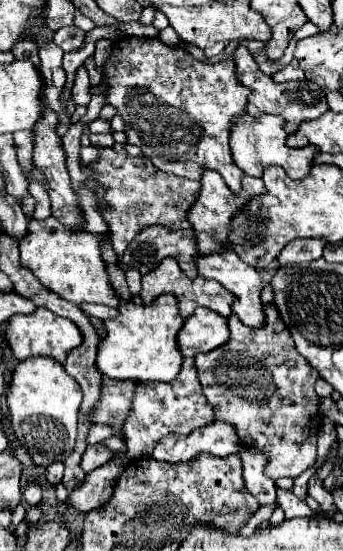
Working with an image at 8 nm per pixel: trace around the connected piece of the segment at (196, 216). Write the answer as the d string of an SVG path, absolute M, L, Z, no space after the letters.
M206 171L202 175L202 191L196 199L196 203L192 205L192 209L188 211L188 219L192 223L192 229L196 233L196 241L198 241L198 251L200 255L210 255L210 251L226 251L230 249L230 245L226 243L228 235L230 235L230 223L232 223L232 215L236 215L236 211L242 211L242 207L256 195L260 195L262 191L266 191L262 179L254 179L244 175L242 179L242 191L240 195L234 195L224 179L216 173L216 171Z

